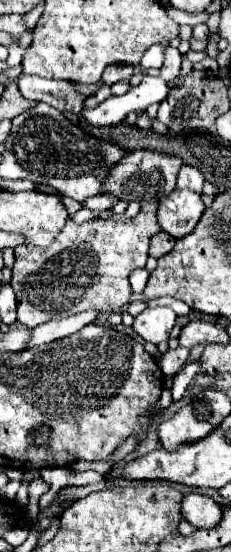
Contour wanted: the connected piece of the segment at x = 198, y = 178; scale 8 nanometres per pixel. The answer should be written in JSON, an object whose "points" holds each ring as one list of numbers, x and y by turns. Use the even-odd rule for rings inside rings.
{"points":[[183,165,181,173,179,173,179,189,193,189,197,193,201,193,201,185,203,185,203,175,199,169,191,167,191,165]]}

